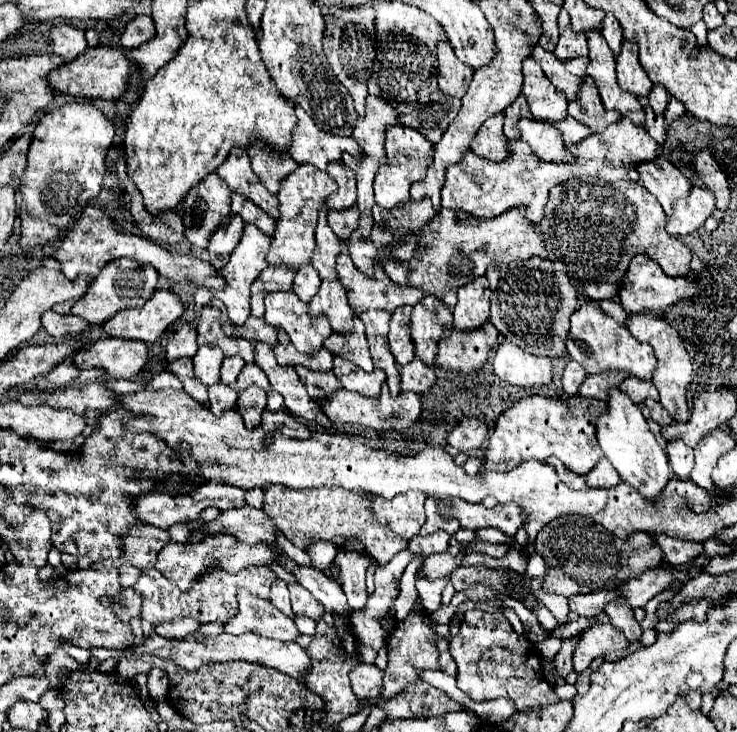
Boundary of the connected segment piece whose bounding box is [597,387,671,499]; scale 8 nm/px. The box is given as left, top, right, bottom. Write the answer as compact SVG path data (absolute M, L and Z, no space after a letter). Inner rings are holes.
M619 387L609 389L607 411L597 419L597 441L625 483L631 483L631 487L641 491L647 499L657 499L661 495L671 475L667 455L649 431L639 405L633 403Z

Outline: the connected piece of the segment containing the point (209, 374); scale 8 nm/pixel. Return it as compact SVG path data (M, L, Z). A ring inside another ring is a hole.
M201 345L197 349L197 355L193 359L195 365L195 377L205 385L219 383L219 369L225 355L215 345Z

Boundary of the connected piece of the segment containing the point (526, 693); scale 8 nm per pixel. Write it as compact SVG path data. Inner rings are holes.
M467 611L459 633L449 643L449 651L457 663L457 687L473 701L489 701L489 699L497 699L497 697L509 697L515 701L517 711L527 711L531 707L545 707L545 705L553 705L559 701L553 687L543 679L541 657L537 653L537 647L533 643L529 643L527 639L521 639L513 631L511 623L507 621L507 617L503 613L491 615L485 611Z

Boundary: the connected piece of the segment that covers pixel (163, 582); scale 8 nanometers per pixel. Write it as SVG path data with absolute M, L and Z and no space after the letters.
M249 567L247 571L231 574L225 571L217 571L215 575L203 575L199 583L193 583L193 587L187 593L181 593L173 583L169 583L163 575L159 575L157 569L145 569L135 583L135 591L143 595L143 619L147 619L153 627L161 621L171 621L177 615L189 615L199 619L201 623L213 623L213 621L229 621L237 613L237 591L245 589L249 593L255 593L263 599L269 597L271 583L275 581L275 573L269 567Z

